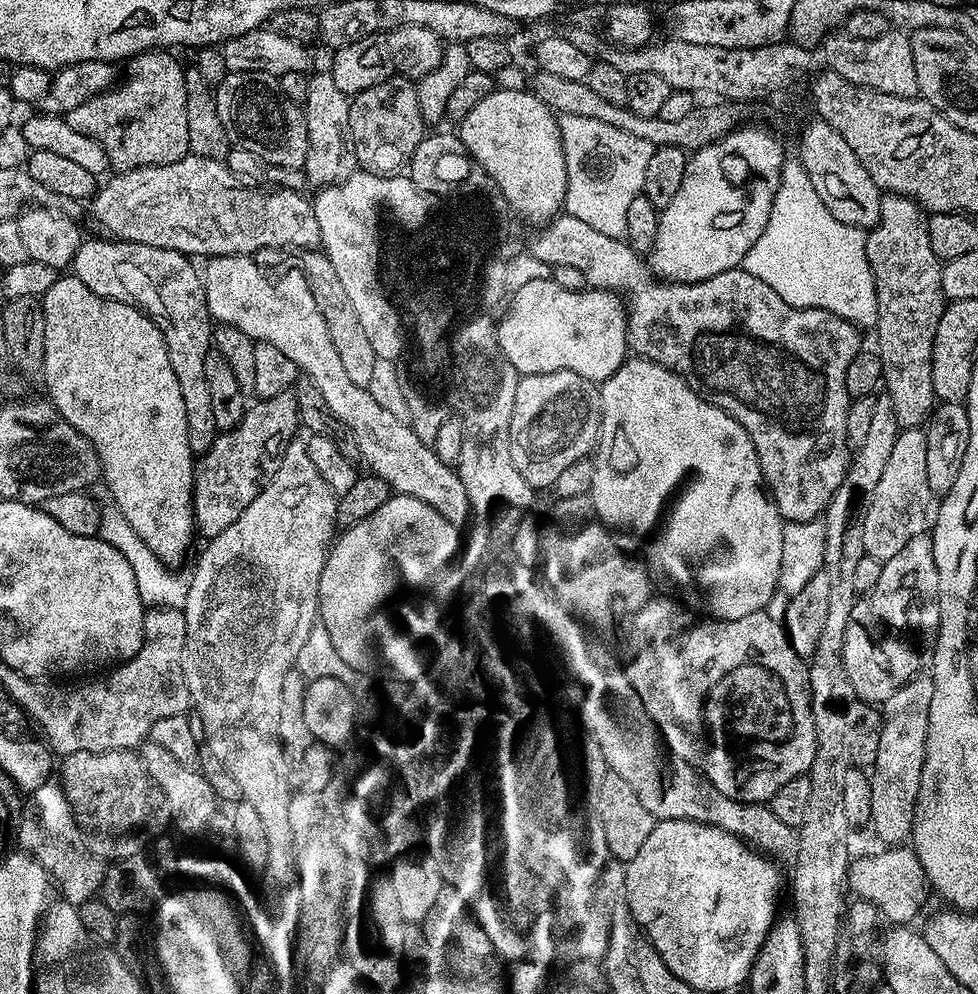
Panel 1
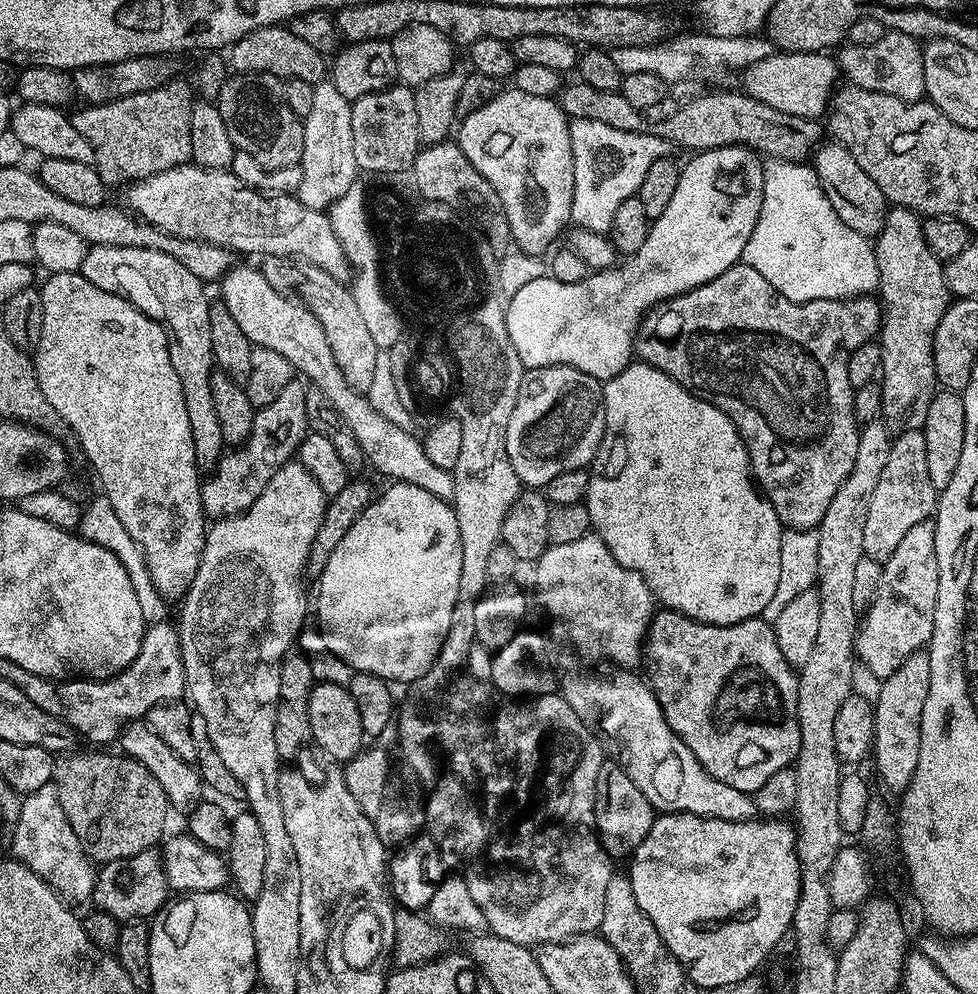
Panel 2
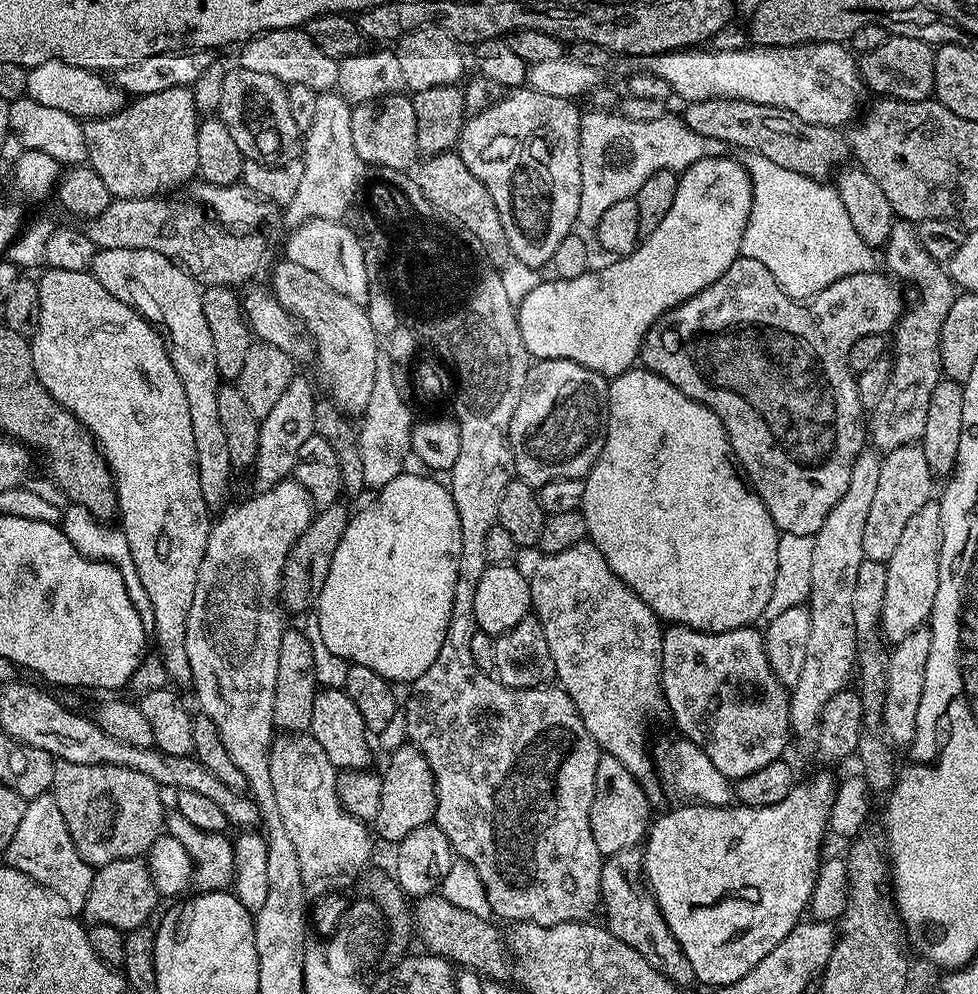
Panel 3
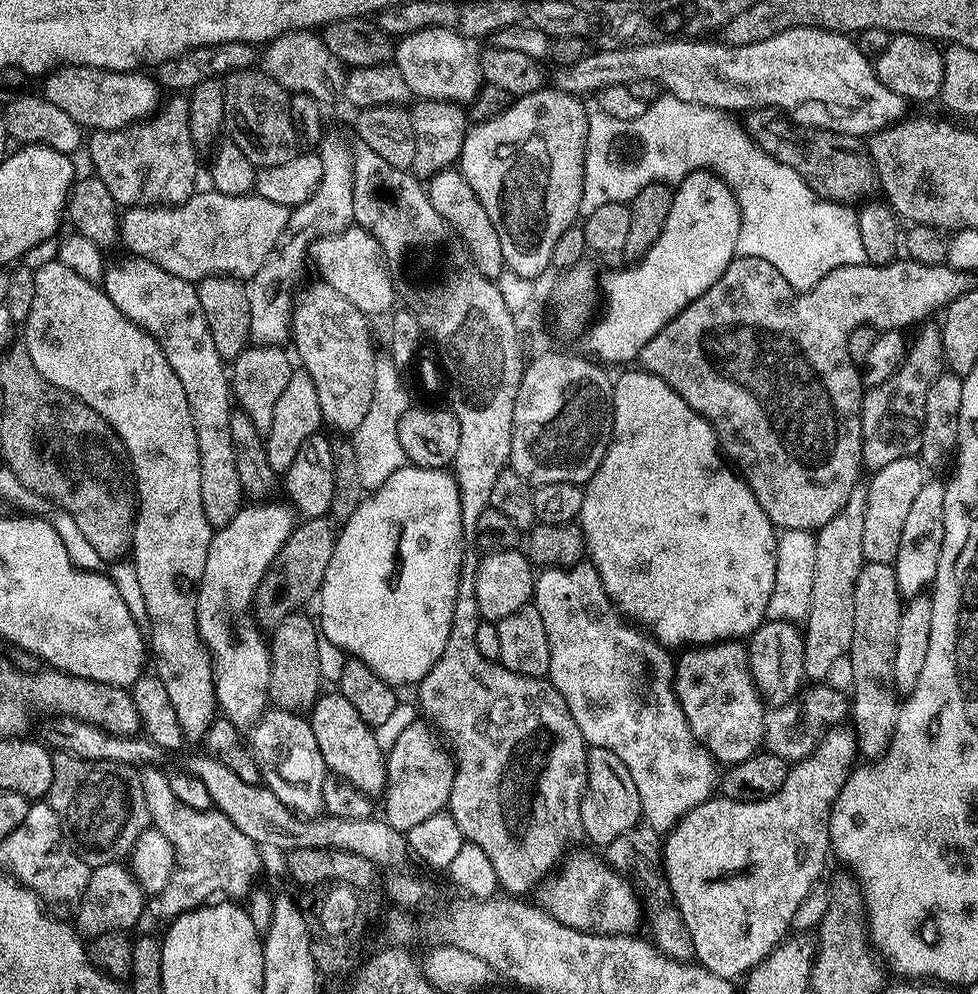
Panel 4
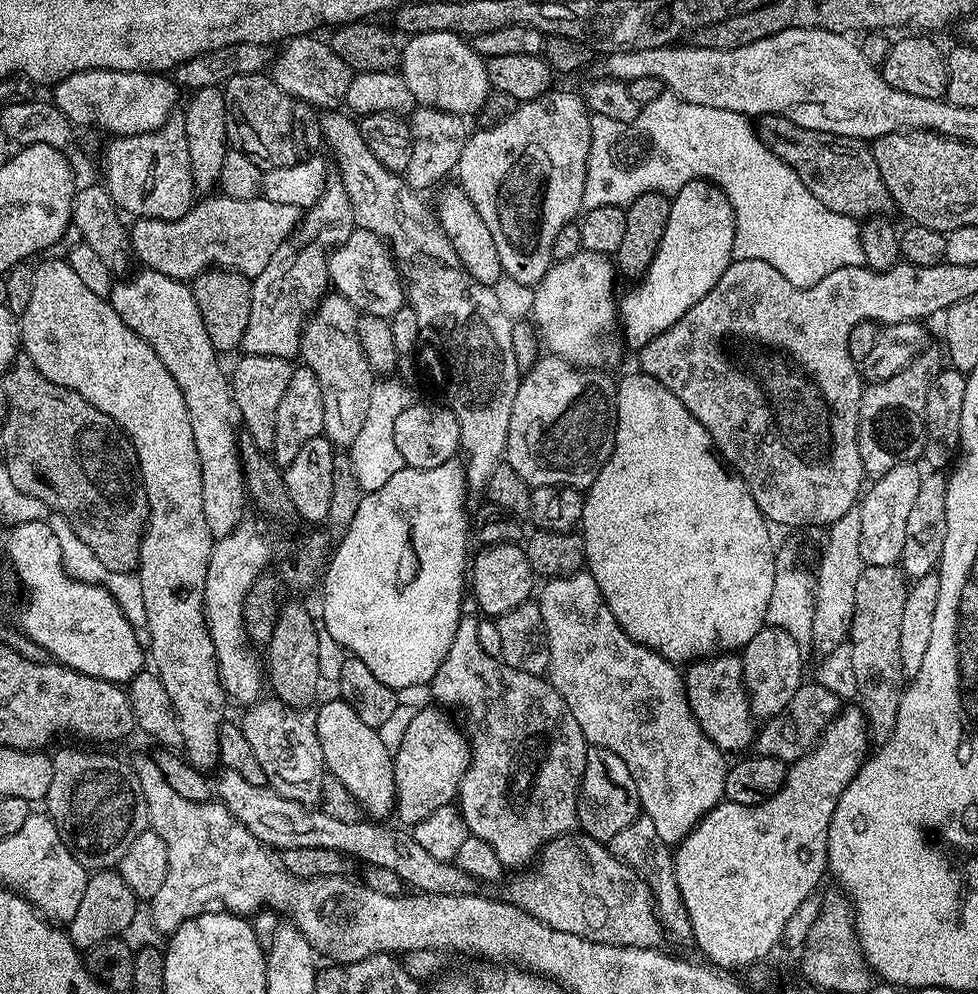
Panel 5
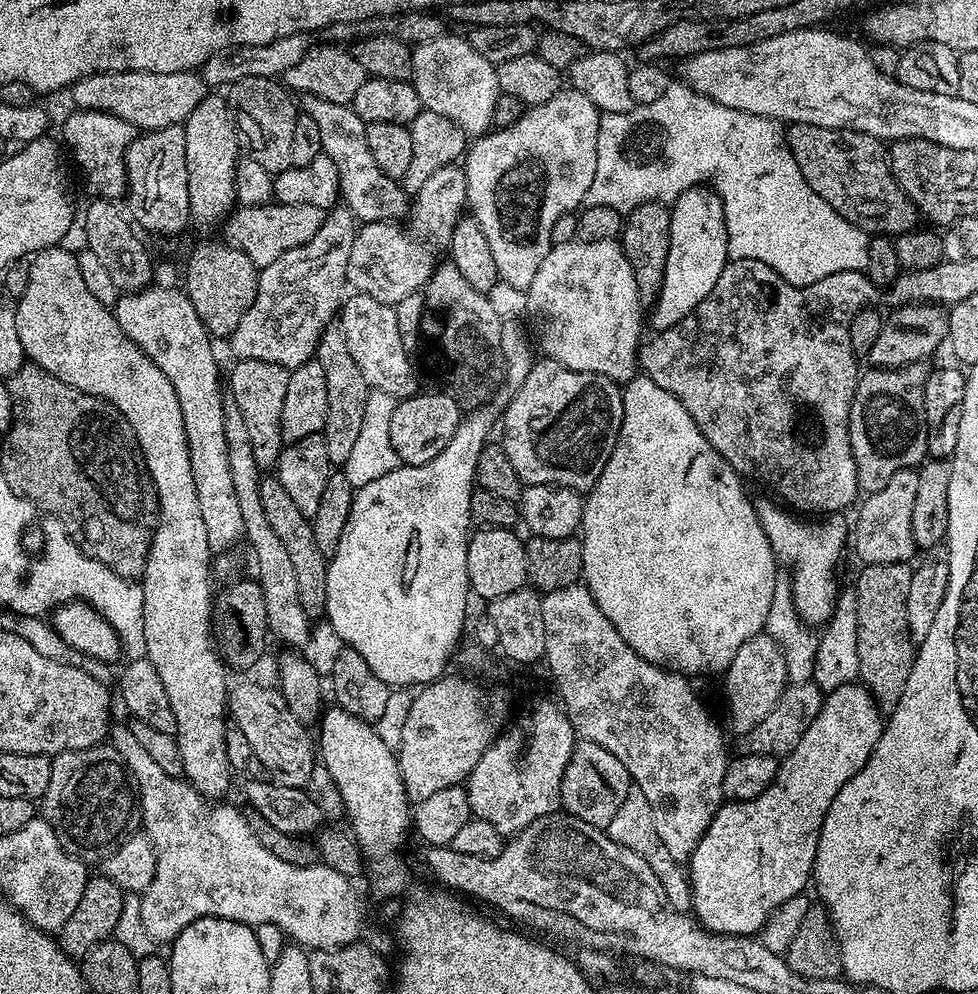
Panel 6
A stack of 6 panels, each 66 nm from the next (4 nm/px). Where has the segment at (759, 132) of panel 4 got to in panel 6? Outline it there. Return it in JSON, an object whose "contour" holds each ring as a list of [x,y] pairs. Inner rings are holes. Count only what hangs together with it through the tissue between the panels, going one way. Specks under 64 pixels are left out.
{"contour":[[[788,124],[786,139],[789,150],[794,154],[796,169],[802,170],[802,178],[806,178],[808,187],[813,188],[826,201],[831,211],[842,214],[842,218],[846,218],[851,224],[869,234],[887,234],[895,238],[900,233],[910,232],[917,227],[916,208],[892,177],[885,141],[849,128],[823,128],[809,124]]]}

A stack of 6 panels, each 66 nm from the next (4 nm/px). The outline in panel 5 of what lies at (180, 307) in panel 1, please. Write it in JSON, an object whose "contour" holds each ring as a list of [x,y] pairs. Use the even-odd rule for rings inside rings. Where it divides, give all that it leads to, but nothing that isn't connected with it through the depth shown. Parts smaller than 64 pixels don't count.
{"contour":[[[140,270],[137,276],[129,275],[120,278],[112,285],[110,303],[112,309],[145,340],[162,358],[162,366],[170,370],[174,382],[178,382],[178,390],[182,390],[182,398],[186,398],[186,410],[190,410],[190,426],[194,430],[194,446],[198,450],[198,462],[202,470],[202,514],[206,514],[206,526],[210,526],[213,537],[219,538],[230,534],[245,519],[244,504],[244,472],[240,468],[240,449],[238,447],[237,421],[234,419],[232,402],[232,385],[229,377],[220,369],[218,353],[210,342],[210,334],[206,334],[206,322],[202,322],[202,310],[198,310],[198,302],[194,302],[191,287],[185,281],[175,280],[161,272]]]}

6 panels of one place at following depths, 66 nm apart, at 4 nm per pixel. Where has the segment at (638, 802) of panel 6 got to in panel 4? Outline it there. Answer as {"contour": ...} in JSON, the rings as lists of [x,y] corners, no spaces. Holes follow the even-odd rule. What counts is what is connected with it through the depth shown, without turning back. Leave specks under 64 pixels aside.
{"contour":[[[637,826],[626,830],[626,834],[618,834],[614,842],[606,846],[606,860],[615,871],[631,878],[637,885],[645,888],[642,892],[642,912],[648,918],[648,932],[650,943],[660,953],[670,960],[676,960],[679,964],[687,964],[695,957],[696,951],[692,945],[690,934],[682,922],[680,912],[672,900],[672,891],[668,888],[668,882],[662,871],[662,836],[653,828]]]}

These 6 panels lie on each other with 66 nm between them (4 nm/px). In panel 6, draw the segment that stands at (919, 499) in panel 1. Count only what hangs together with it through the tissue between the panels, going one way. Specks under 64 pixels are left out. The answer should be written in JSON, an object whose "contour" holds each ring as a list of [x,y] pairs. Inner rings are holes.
{"contour":[[[907,468],[882,490],[869,492],[863,497],[859,505],[860,513],[856,516],[856,528],[854,524],[854,544],[856,540],[856,552],[864,559],[865,565],[869,564],[902,564],[911,561],[912,555],[918,552],[914,538],[912,537],[912,519],[914,518],[914,498],[918,495],[918,471]]]}

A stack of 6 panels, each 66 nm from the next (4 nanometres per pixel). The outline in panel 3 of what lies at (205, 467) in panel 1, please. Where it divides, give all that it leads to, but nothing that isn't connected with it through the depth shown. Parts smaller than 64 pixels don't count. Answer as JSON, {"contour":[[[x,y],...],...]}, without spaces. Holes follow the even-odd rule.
{"contour":[[[297,374],[293,376],[290,386],[286,386],[282,398],[278,398],[277,404],[271,408],[270,414],[266,414],[266,418],[260,421],[258,454],[256,455],[254,473],[256,472],[257,478],[261,480],[261,485],[271,486],[278,484],[281,480],[289,479],[295,473],[298,450],[302,450],[306,438],[310,438],[314,434],[314,406],[317,399],[317,393],[312,393],[311,382],[303,374]]]}

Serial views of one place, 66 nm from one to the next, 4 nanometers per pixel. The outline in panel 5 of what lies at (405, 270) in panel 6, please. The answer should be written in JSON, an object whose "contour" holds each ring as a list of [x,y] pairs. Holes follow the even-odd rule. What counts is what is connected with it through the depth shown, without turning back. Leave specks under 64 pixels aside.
{"contour":[[[356,228],[350,238],[331,249],[327,257],[331,287],[339,295],[346,297],[361,313],[391,318],[399,308],[405,307],[404,288],[400,285],[399,274],[396,273],[397,261],[387,243],[373,232]]]}

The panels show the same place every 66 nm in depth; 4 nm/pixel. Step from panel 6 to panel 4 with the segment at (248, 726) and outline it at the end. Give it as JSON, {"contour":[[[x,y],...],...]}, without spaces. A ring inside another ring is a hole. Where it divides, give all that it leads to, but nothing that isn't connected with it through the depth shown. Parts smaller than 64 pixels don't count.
{"contour":[[[272,708],[265,711],[255,724],[250,751],[264,787],[271,790],[293,813],[315,817],[323,805],[322,782],[329,771],[324,765],[322,750],[318,750],[311,723],[303,715]]]}

